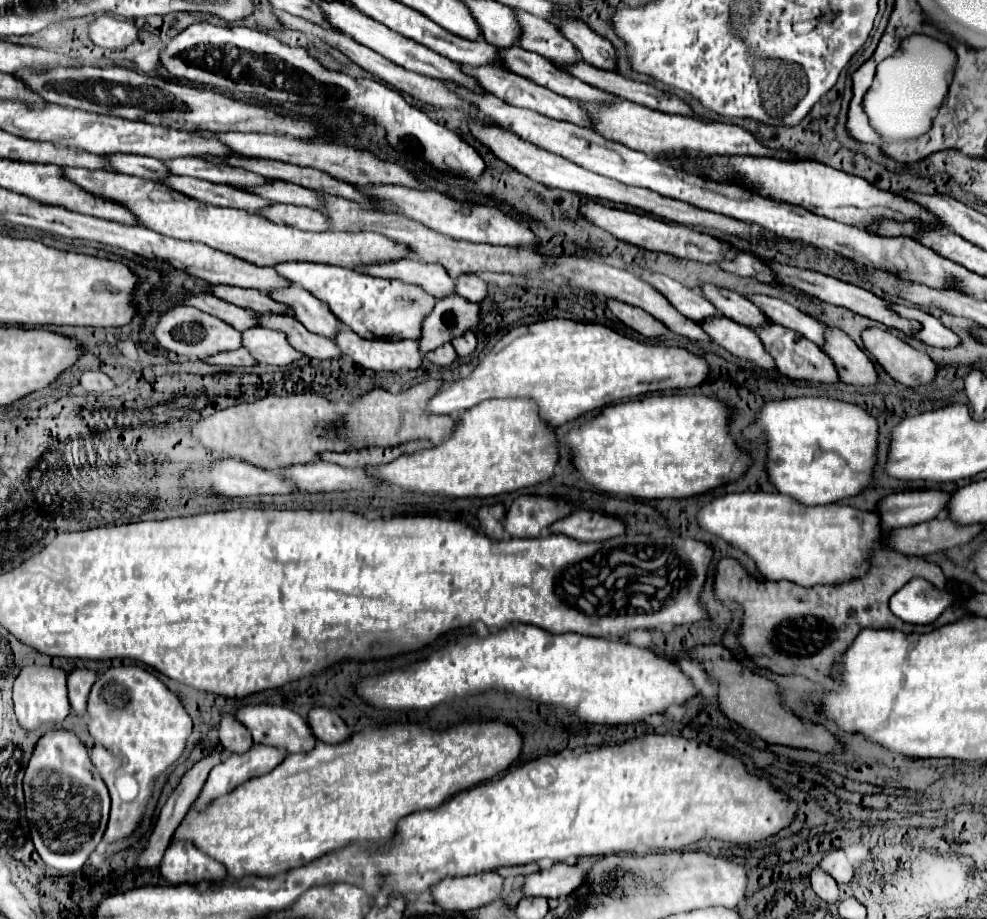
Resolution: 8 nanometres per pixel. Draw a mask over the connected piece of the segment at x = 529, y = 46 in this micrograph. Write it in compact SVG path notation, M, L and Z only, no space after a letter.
M512 8L512 12L514 18L520 22L518 46L560 64L580 60L578 50L566 38L562 38L562 34L550 22L518 8Z

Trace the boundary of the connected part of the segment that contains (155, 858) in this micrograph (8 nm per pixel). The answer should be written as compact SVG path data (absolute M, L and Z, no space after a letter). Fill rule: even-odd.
M210 754L204 760L200 760L198 764L194 764L182 778L180 786L170 794L170 798L166 800L160 818L156 822L156 828L150 836L150 842L144 850L144 854L138 860L138 866L146 866L146 868L156 868L164 856L164 850L168 848L168 844L172 842L172 836L176 832L176 828L180 826L180 822L184 820L184 816L188 814L190 806L194 804L194 800L198 798L208 772L220 762L220 754Z

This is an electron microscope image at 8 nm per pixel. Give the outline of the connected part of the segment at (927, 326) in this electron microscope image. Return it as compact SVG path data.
M892 304L894 310L898 310L898 314L902 312L904 318L912 318L918 320L922 324L922 332L920 332L920 340L926 342L928 346L936 346L936 348L956 348L962 344L962 340L950 330L946 328L938 318L934 318L932 314L920 310L918 306L908 306L908 304Z

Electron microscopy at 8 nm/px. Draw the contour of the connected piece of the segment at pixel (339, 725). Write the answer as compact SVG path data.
M326 708L310 710L308 726L312 726L312 732L316 734L316 738L326 744L340 744L352 736L344 720L336 712Z

